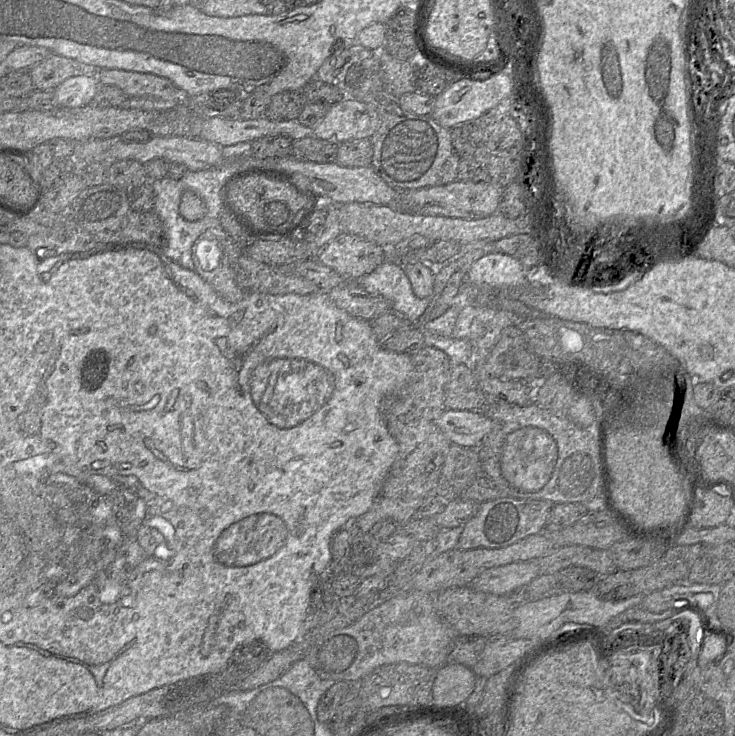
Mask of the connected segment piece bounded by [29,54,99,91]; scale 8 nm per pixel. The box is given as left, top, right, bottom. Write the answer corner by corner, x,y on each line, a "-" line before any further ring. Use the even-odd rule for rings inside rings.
53,54
29,69
35,90
54,90
66,79
94,75
99,69
71,58

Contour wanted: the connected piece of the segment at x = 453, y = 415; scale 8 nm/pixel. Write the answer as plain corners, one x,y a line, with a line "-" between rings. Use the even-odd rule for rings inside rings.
446,409
437,425
452,443
476,449
492,428
491,420
483,412
454,409

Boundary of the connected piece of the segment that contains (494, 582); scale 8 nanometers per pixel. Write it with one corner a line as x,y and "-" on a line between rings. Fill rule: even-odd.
536,560
509,563
486,569
469,586
477,591
506,596
518,587
527,586
538,575
540,571

